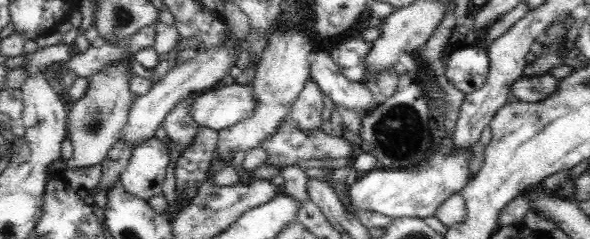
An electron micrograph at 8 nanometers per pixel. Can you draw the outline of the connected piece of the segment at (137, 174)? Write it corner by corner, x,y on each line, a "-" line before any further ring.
152,136
148,140
142,140
132,151
130,160
126,164
126,168
120,172
120,179
125,190
134,194
138,198
148,201
151,197
161,194
161,184
166,176
166,168
170,164
170,148
171,144
161,141
158,137

